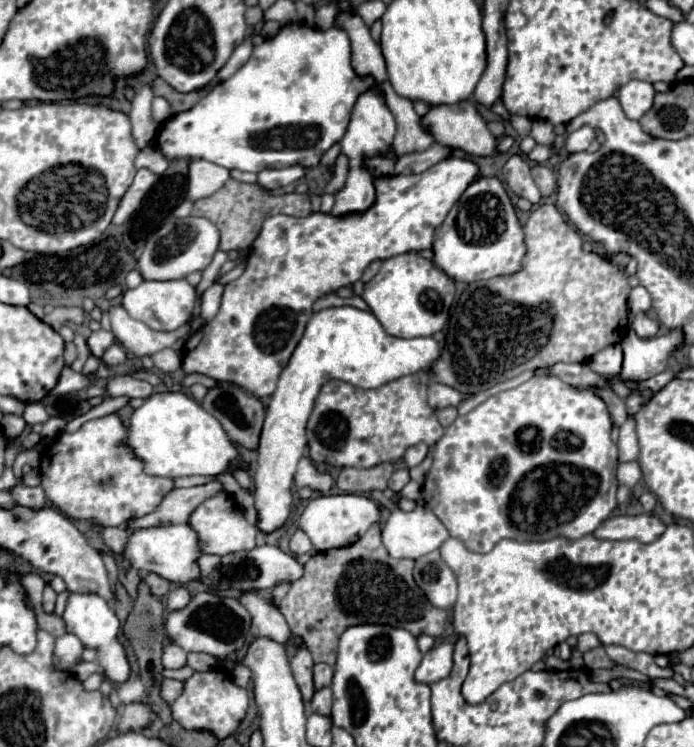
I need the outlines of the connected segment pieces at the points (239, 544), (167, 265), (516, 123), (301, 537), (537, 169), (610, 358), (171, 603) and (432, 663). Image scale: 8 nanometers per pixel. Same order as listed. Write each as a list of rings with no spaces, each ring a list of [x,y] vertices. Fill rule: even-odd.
[[[217,492],[215,496],[207,498],[203,504],[199,504],[191,516],[189,516],[189,526],[197,532],[199,538],[199,550],[205,554],[229,554],[229,552],[241,552],[241,550],[251,550],[255,548],[255,526],[251,526],[243,512],[239,510],[237,502],[225,492]]]
[[[169,218],[145,244],[137,270],[143,280],[179,280],[191,272],[203,272],[219,248],[219,230],[207,218]]]
[[[513,116],[511,124],[519,132],[519,136],[529,136],[529,132],[531,132],[531,120],[529,118],[525,118],[525,116]]]
[[[297,530],[291,540],[289,540],[289,550],[295,554],[295,556],[301,556],[301,554],[307,554],[311,550],[311,542],[307,538],[307,534],[303,534],[301,530]],[[301,550],[301,552],[299,552]]]
[[[537,164],[531,168],[531,176],[541,192],[541,196],[549,196],[553,190],[555,190],[555,174],[549,166],[543,166],[543,164]]]
[[[611,344],[605,350],[601,350],[599,354],[595,354],[589,360],[589,368],[601,376],[619,376],[621,372],[621,364],[623,364],[623,348],[621,344]]]
[[[175,588],[169,592],[167,596],[167,610],[175,612],[175,610],[183,610],[191,600],[191,594],[185,588]]]
[[[443,642],[435,648],[431,648],[427,654],[423,654],[421,666],[415,672],[415,680],[433,684],[441,678],[445,678],[453,668],[453,644]]]

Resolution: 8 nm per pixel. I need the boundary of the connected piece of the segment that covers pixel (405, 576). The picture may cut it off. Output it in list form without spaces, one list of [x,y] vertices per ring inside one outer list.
[[[375,522],[361,538],[359,542],[337,548],[337,550],[327,550],[327,552],[317,552],[313,558],[309,558],[303,566],[303,576],[295,582],[291,582],[291,590],[279,604],[279,612],[287,618],[287,624],[295,634],[299,634],[307,642],[307,650],[313,656],[313,662],[325,662],[329,666],[335,666],[337,658],[337,640],[339,636],[359,624],[387,624],[393,628],[405,628],[413,636],[429,634],[429,636],[439,636],[445,628],[447,622],[447,612],[441,608],[435,608],[431,602],[427,602],[423,590],[415,584],[413,580],[413,560],[397,560],[391,558],[381,542],[381,524]]]

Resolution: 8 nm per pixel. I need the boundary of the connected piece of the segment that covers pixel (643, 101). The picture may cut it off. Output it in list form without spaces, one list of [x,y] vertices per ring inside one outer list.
[[[631,80],[625,86],[621,86],[617,98],[625,110],[625,116],[631,120],[639,120],[651,106],[653,106],[655,90],[649,82]]]

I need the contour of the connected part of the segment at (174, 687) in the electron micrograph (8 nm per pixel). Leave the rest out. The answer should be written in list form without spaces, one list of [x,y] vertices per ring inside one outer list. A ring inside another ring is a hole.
[[[171,678],[163,680],[163,684],[161,684],[161,696],[163,696],[165,702],[173,704],[179,698],[181,692],[183,692],[183,682],[181,680],[171,680]]]

